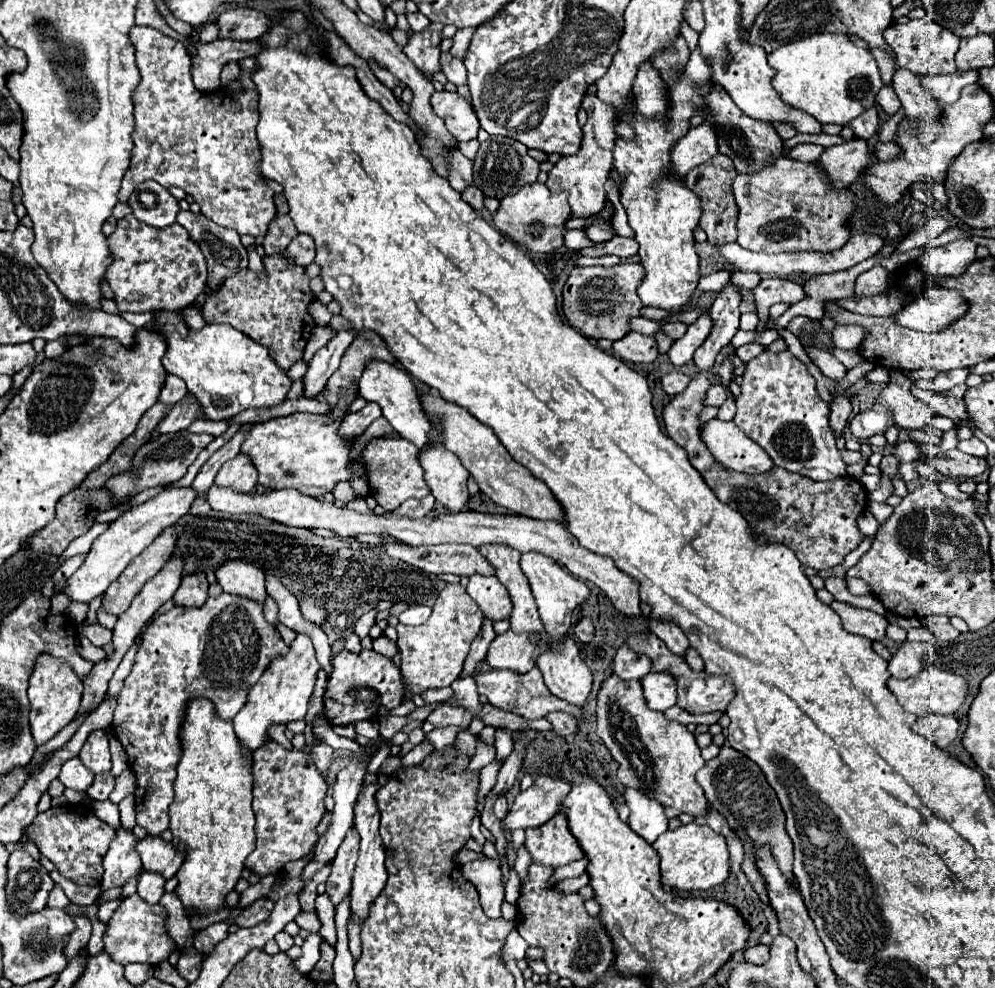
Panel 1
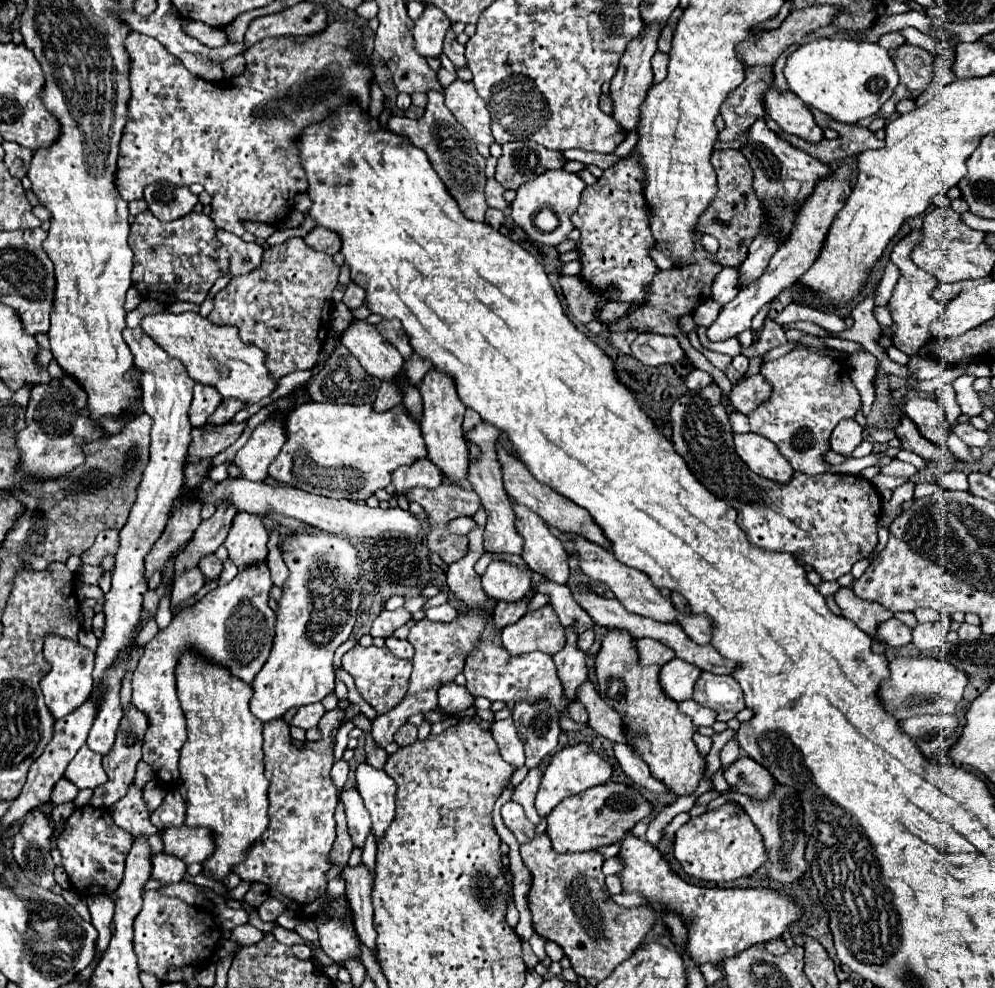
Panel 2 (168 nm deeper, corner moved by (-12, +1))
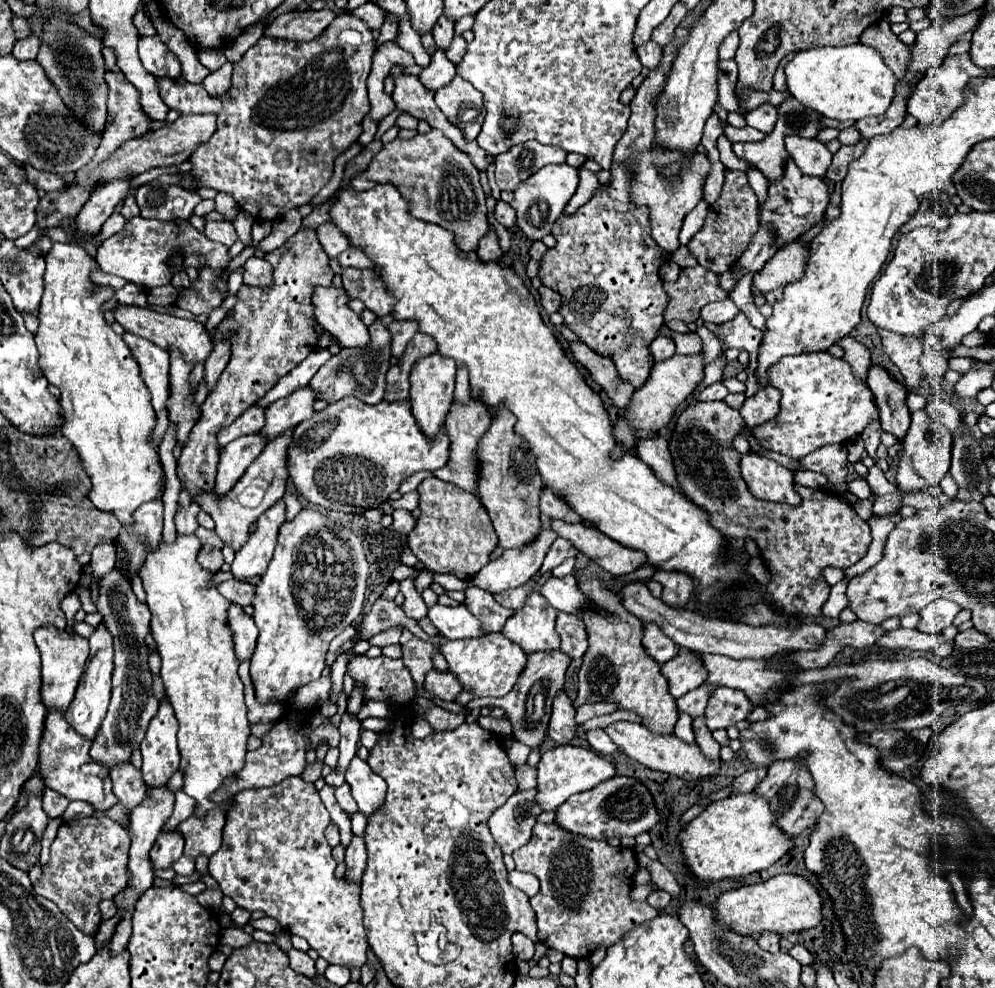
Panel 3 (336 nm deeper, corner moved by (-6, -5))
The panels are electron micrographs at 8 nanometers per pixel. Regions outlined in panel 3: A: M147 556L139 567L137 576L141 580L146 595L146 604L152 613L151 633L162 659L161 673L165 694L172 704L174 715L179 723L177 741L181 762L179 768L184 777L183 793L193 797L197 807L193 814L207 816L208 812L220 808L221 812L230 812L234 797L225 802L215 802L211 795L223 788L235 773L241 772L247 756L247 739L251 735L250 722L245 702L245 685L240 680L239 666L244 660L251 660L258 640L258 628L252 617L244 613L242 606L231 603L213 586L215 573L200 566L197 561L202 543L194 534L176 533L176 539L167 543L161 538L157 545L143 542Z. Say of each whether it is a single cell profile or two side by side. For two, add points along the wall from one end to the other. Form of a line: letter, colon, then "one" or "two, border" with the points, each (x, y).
A: two, border (231, 603), (228, 606), (226, 618), (232, 633), (234, 651), (240, 661)

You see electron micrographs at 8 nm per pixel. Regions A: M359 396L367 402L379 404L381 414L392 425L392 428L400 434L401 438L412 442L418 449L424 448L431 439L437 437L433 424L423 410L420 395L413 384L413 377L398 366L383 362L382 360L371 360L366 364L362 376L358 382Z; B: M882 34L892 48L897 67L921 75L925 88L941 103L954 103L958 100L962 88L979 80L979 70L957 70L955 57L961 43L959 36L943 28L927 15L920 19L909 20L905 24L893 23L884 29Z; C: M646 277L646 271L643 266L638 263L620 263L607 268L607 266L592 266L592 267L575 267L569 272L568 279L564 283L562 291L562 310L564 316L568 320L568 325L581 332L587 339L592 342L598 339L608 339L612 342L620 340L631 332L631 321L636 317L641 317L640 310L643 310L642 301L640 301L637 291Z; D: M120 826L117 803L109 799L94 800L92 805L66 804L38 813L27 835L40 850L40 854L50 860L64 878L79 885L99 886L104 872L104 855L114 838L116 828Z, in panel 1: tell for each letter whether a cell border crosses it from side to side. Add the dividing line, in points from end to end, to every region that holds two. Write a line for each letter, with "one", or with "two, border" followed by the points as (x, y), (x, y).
A: one
B: two, border (957, 70), (952, 73), (928, 74), (923, 77)
C: one
D: two, border (92, 805), (91, 809), (93, 812), (114, 830)

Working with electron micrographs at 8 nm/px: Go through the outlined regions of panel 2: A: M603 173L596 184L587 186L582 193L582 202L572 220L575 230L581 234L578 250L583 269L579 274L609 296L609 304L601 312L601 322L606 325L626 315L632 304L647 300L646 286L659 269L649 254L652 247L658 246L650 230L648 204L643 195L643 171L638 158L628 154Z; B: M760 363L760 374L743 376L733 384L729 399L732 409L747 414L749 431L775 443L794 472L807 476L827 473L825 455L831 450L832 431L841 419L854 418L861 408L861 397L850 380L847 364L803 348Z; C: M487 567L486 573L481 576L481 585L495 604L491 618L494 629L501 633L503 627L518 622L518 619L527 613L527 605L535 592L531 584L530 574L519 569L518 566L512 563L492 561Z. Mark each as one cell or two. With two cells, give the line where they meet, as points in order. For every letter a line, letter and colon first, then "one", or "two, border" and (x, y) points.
A: one
B: two, border (760, 373), (769, 384), (770, 392), (764, 400), (747, 414)
C: two, border (532, 589), (522, 600), (515, 602), (497, 600), (494, 603)

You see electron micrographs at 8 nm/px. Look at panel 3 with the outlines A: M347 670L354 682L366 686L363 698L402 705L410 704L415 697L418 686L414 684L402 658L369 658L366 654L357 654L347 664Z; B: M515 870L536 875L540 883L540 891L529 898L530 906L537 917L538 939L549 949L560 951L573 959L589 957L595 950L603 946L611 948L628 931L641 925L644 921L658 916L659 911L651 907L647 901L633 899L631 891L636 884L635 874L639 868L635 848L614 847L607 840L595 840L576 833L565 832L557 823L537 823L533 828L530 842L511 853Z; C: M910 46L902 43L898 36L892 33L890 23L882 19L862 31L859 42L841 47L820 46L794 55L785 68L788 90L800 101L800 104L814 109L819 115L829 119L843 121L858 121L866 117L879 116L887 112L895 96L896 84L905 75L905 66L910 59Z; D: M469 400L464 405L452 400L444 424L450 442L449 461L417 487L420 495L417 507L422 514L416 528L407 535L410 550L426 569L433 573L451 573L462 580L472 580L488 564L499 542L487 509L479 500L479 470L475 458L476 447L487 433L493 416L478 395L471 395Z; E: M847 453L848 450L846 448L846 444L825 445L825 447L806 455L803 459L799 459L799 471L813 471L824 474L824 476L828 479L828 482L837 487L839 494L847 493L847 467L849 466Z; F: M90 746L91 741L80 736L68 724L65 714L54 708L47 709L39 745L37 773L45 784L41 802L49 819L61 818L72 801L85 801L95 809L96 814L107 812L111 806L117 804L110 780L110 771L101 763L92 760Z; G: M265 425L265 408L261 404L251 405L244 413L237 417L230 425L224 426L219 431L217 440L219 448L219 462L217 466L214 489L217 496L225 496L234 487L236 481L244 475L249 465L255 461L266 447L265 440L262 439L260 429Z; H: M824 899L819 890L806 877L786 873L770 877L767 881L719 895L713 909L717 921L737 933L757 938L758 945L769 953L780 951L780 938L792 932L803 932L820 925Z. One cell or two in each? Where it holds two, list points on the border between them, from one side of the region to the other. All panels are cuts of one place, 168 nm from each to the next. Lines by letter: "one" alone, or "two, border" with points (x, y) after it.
A: one
B: one
C: two, border (858, 42), (871, 46), (898, 79)
D: two, border (433, 476), (457, 484), (478, 496)
E: one
F: two, border (45, 788), (51, 788), (59, 792), (70, 802)
G: two, border (258, 432), (238, 436), (221, 448)
H: two, border (781, 935), (777, 932), (764, 931), (757, 938)

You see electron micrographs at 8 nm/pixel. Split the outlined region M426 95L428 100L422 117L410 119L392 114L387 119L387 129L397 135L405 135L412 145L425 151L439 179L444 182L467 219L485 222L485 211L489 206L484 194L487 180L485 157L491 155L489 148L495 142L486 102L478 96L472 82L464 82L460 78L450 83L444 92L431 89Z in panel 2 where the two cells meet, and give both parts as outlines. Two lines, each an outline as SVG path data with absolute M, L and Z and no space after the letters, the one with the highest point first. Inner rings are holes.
M456 78L444 89L443 94L446 107L474 139L479 153L483 157L491 155L489 148L495 142L491 135L492 119L486 102L478 96L473 83Z
M431 89L426 92L426 95L428 100L422 117L410 119L404 115L392 114L387 119L387 129L397 135L405 135L412 145L425 151L439 179L444 182L447 191L458 203L462 214L467 219L485 222L485 211L489 206L486 204L484 194L487 180L485 157L479 153L474 139L468 134L466 128L456 121L454 115L446 107L443 92Z

